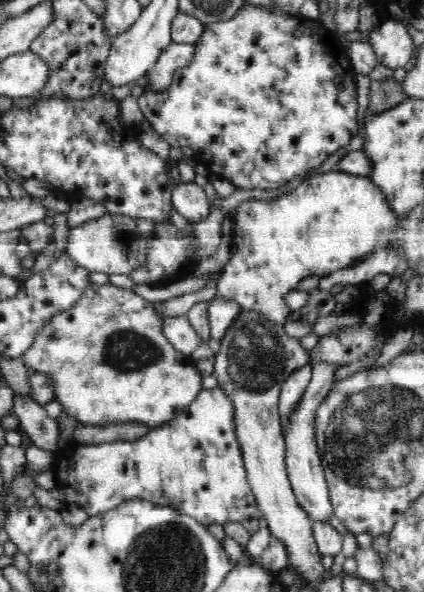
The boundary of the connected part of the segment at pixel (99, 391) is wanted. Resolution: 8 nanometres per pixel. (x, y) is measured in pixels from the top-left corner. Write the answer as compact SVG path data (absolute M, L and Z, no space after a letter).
M92 284L86 286L82 298L76 302L74 308L58 312L56 316L52 316L43 330L37 335L37 340L32 344L32 347L22 354L22 362L30 372L42 373L50 375L54 381L54 400L62 405L62 412L68 416L74 416L81 424L104 426L107 424L116 423L143 423L144 425L155 428L167 423L170 418L180 414L188 404L192 402L200 394L202 387L202 374L196 367L192 359L182 352L179 352L174 346L164 337L162 322L164 315L154 308L155 303L152 303L134 291L122 287L116 287L111 284L100 286L100 284Z

